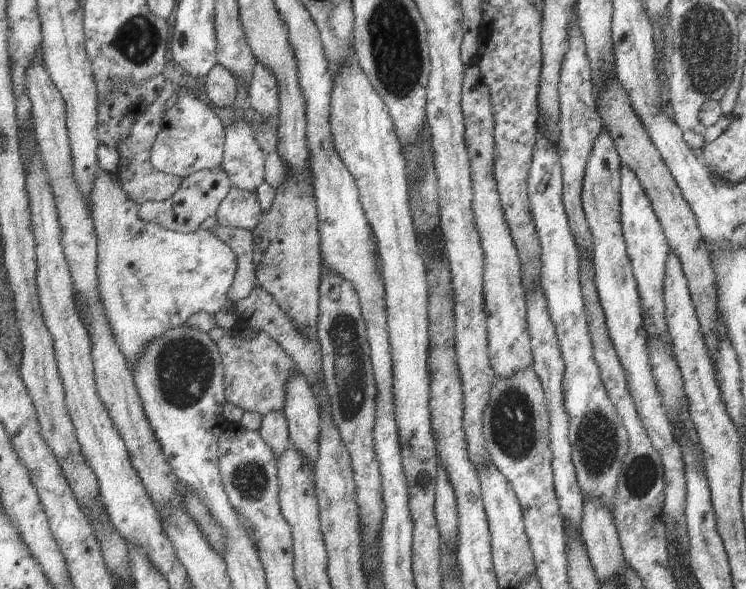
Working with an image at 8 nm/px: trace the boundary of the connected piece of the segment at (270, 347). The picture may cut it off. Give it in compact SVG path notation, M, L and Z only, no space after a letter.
M236 326L232 329L215 327L210 335L220 348L224 361L228 402L241 410L262 414L263 417L271 412L284 412L285 400L288 399L285 388L289 388L289 378L298 371L298 366L277 340L273 340L261 328L241 330Z

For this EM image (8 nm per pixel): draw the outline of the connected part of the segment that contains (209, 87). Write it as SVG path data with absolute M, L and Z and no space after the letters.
M221 64L205 78L205 91L211 102L219 108L233 109L240 98L236 76Z

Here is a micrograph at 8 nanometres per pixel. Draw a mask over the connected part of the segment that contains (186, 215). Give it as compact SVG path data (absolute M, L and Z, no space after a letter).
M224 168L221 170L202 170L183 179L180 190L173 198L165 202L145 202L139 205L139 213L145 222L155 222L165 228L189 234L202 228L203 222L215 217L219 206L230 193L233 183Z

